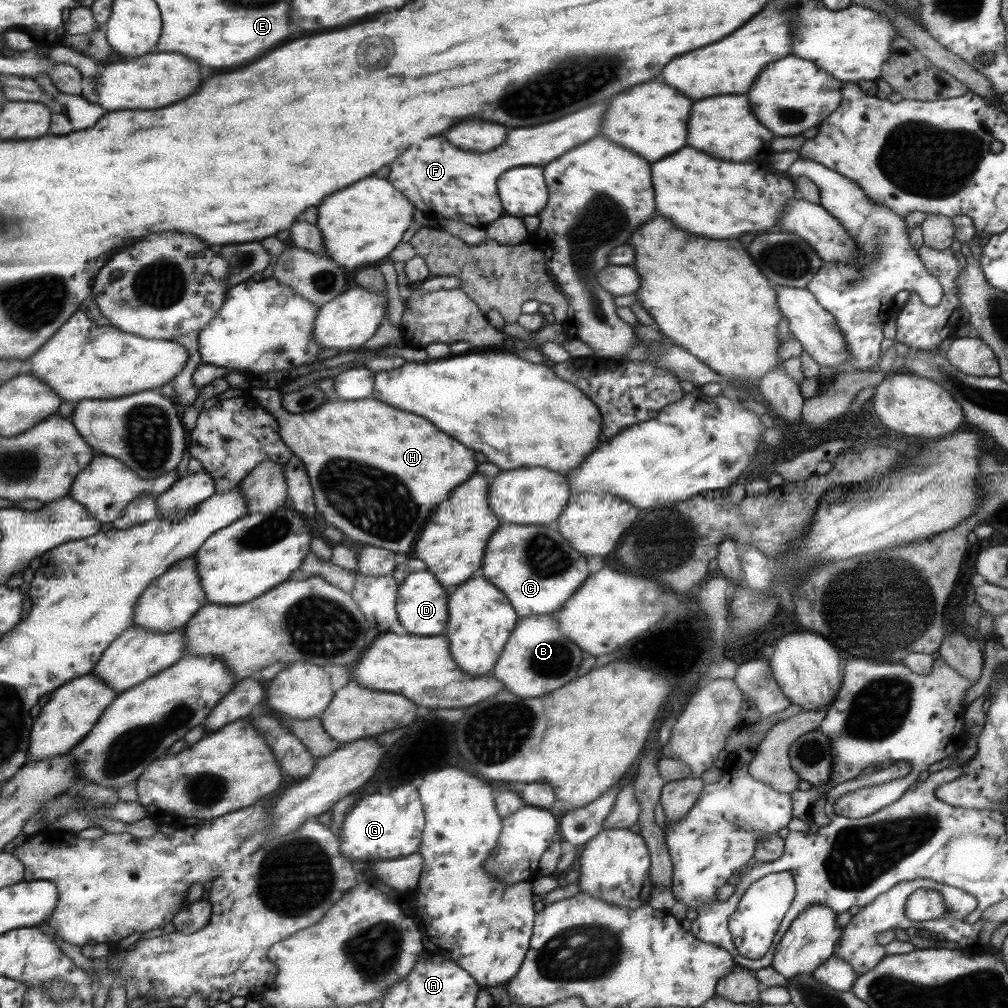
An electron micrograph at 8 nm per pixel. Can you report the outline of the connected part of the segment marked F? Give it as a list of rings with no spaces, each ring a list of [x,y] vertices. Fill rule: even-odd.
[[[596,104],[592,108],[584,108],[580,112],[563,116],[562,120],[540,124],[536,128],[514,128],[512,132],[508,132],[508,144],[502,143],[500,148],[496,148],[492,152],[484,152],[484,154],[464,152],[464,150],[452,146],[444,136],[420,140],[418,144],[408,148],[408,152],[404,152],[404,156],[400,156],[400,160],[396,160],[396,164],[390,164],[392,170],[388,174],[388,180],[392,180],[392,184],[396,184],[396,188],[404,193],[404,196],[407,196],[408,200],[411,200],[412,204],[415,205],[415,208],[422,210],[426,216],[458,220],[484,228],[507,214],[503,204],[500,204],[498,194],[496,194],[498,178],[503,176],[506,170],[514,168],[514,166],[522,166],[522,164],[528,164],[528,166],[547,165],[552,160],[558,159],[559,156],[579,147],[580,144],[586,143],[587,140],[594,139],[603,130],[604,118],[602,118],[602,114],[604,112],[606,112],[606,104]]]

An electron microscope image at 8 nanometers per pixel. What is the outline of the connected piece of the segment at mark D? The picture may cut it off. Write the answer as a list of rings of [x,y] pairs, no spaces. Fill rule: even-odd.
[[[428,570],[410,573],[398,587],[396,612],[408,634],[436,636],[444,632],[448,622],[448,596],[444,592],[444,586],[440,586],[436,576]]]

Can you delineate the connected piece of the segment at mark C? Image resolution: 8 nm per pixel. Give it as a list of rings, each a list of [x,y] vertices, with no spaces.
[[[504,524],[488,542],[482,576],[503,592],[520,616],[548,615],[560,611],[588,578],[582,554],[570,548],[559,530],[548,526]]]

